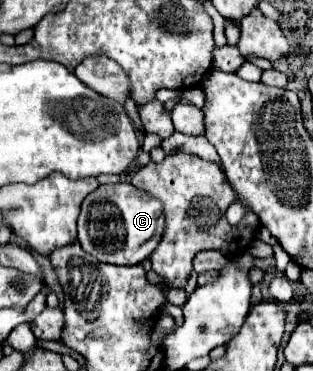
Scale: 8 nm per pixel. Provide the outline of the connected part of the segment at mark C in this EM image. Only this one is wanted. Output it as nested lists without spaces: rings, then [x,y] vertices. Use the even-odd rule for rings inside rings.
[[[108,183],[92,191],[78,217],[78,241],[86,253],[102,263],[138,265],[160,243],[164,233],[164,205],[130,183]]]

